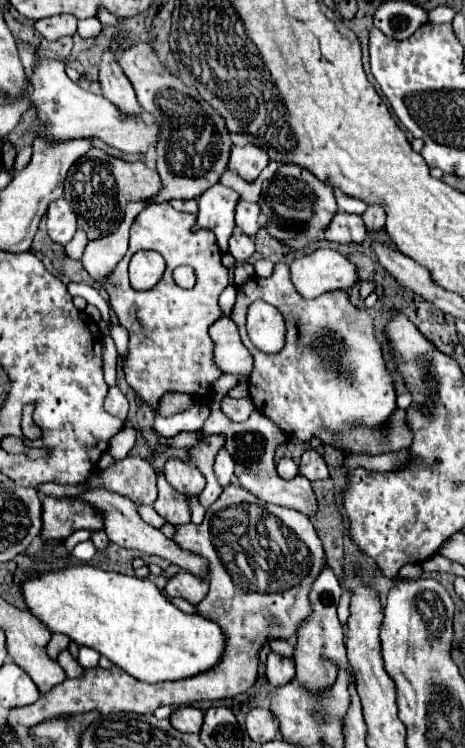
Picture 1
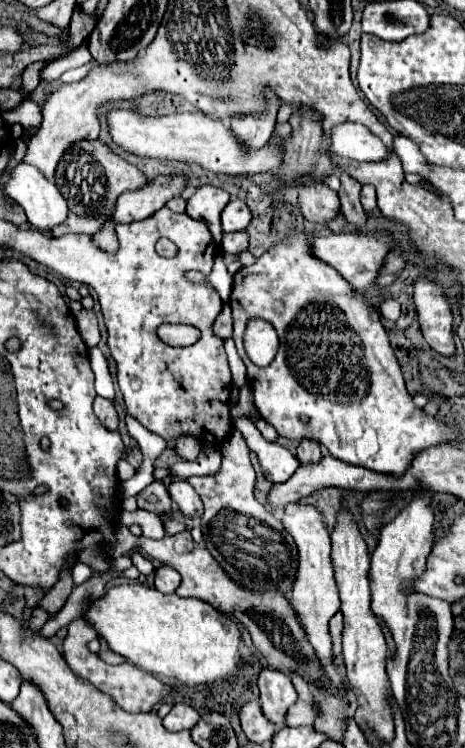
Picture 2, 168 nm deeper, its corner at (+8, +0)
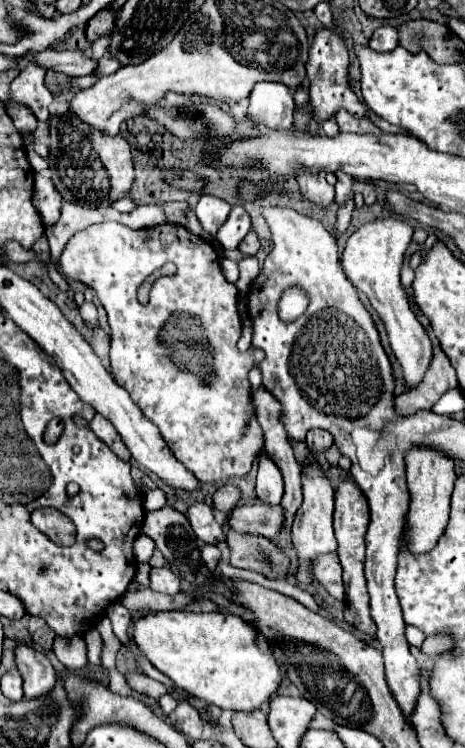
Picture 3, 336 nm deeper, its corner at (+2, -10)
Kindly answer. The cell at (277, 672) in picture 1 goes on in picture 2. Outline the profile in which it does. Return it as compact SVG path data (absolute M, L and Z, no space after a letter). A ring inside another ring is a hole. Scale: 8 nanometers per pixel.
M262 668L258 676L258 688L260 688L262 712L266 714L266 718L274 724L282 722L286 716L286 710L298 698L290 678L276 668Z

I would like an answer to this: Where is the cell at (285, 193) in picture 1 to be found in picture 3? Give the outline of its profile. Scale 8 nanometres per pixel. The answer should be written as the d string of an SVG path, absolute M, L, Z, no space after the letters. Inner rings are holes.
M334 20L334 28L322 28L322 30L318 30L316 36L314 36L314 42L310 46L310 56L308 56L308 62L306 62L306 72L308 72L308 80L310 80L310 104L314 108L314 116L320 122L324 122L332 114L336 114L340 108L346 108L348 112L358 112L358 118L372 120L382 132L406 134L408 136L406 128L390 124L384 118L378 118L372 110L368 110L358 100L358 96L354 94L354 90L350 88L350 82L348 82L348 64L350 64L348 62L348 48L344 44L342 32L344 32L344 24L340 20Z

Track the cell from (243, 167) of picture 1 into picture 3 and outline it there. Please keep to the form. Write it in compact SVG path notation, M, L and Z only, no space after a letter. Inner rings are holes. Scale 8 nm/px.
M258 82L250 92L248 114L256 116L256 126L274 130L292 128L294 98L282 82Z

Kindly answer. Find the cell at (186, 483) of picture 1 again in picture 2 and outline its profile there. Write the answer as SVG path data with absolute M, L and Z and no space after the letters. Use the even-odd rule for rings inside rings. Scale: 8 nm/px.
M174 480L168 484L170 498L178 504L184 516L200 516L202 514L202 502L196 490L186 480Z

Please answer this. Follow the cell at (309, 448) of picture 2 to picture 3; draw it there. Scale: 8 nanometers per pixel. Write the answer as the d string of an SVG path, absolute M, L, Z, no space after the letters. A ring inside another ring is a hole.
M314 428L314 430L310 430L308 436L306 436L306 444L308 444L310 452L318 454L318 452L328 450L328 448L332 446L332 434L326 432L326 430L318 430L318 428Z

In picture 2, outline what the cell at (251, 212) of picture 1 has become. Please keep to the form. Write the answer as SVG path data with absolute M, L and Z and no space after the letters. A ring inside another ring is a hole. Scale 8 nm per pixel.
M238 198L230 200L222 212L222 230L224 232L242 232L248 228L250 222L252 222L252 214L250 214L248 206Z

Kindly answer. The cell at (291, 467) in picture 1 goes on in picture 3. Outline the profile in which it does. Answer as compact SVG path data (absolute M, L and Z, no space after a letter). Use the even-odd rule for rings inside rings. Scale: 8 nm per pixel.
M260 456L258 478L256 478L256 496L264 504L280 504L284 494L284 482L278 466L266 456Z

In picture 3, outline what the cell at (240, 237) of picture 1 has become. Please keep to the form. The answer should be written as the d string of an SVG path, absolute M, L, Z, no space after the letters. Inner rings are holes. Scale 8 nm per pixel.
M250 230L238 248L240 248L240 250L246 254L246 256L250 256L250 254L256 254L256 252L258 252L258 248L260 248L258 234L256 234L254 230Z

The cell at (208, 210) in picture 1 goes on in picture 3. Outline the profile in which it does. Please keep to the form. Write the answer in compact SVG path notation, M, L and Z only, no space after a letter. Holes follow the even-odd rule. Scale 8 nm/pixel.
M204 194L204 196L200 198L200 202L196 204L194 212L196 212L200 224L204 226L204 230L210 232L212 236L216 236L218 228L226 222L226 218L228 218L228 214L230 214L230 204L224 202L222 198Z

